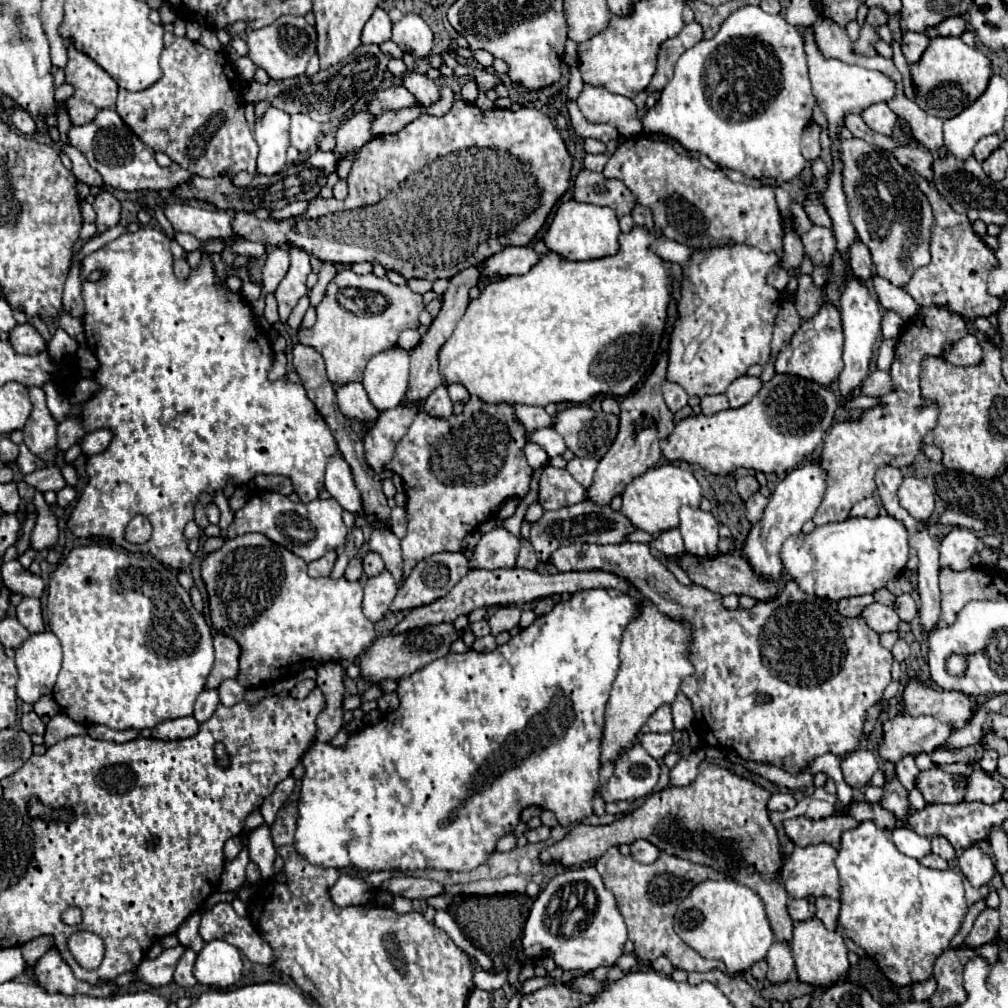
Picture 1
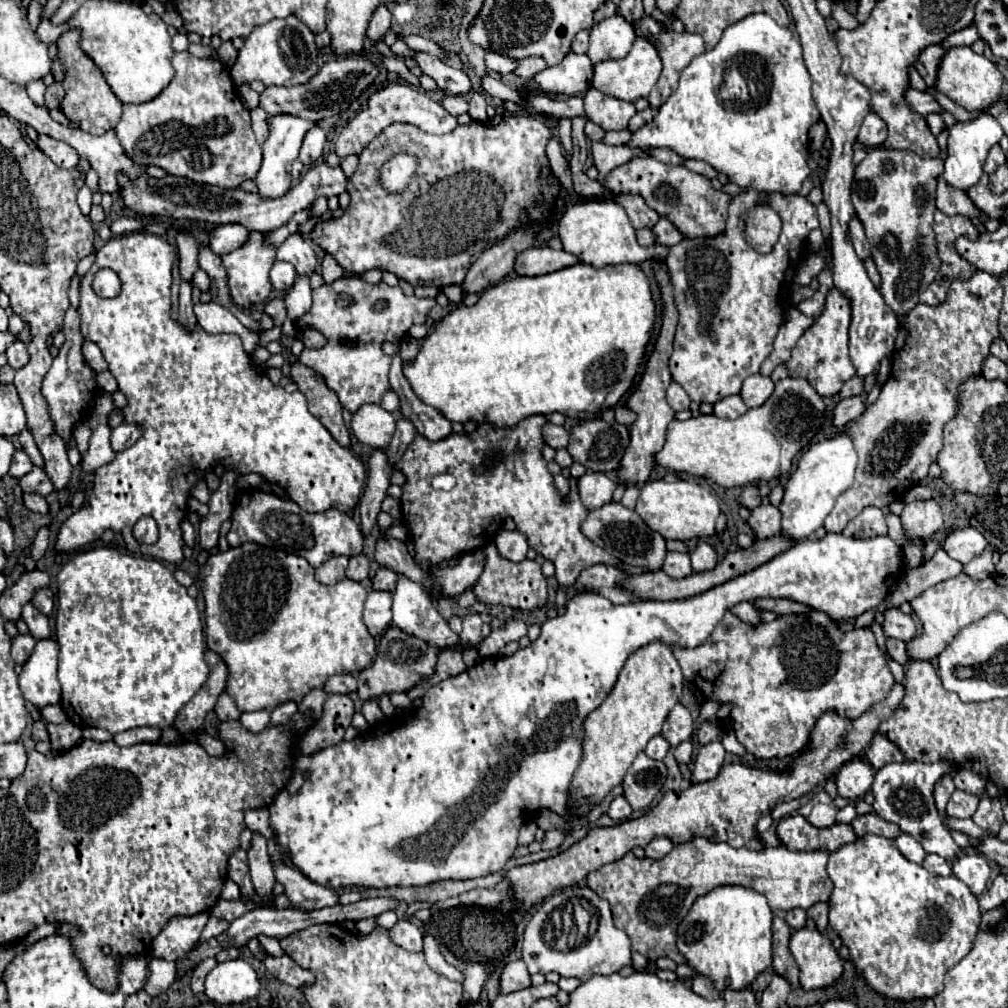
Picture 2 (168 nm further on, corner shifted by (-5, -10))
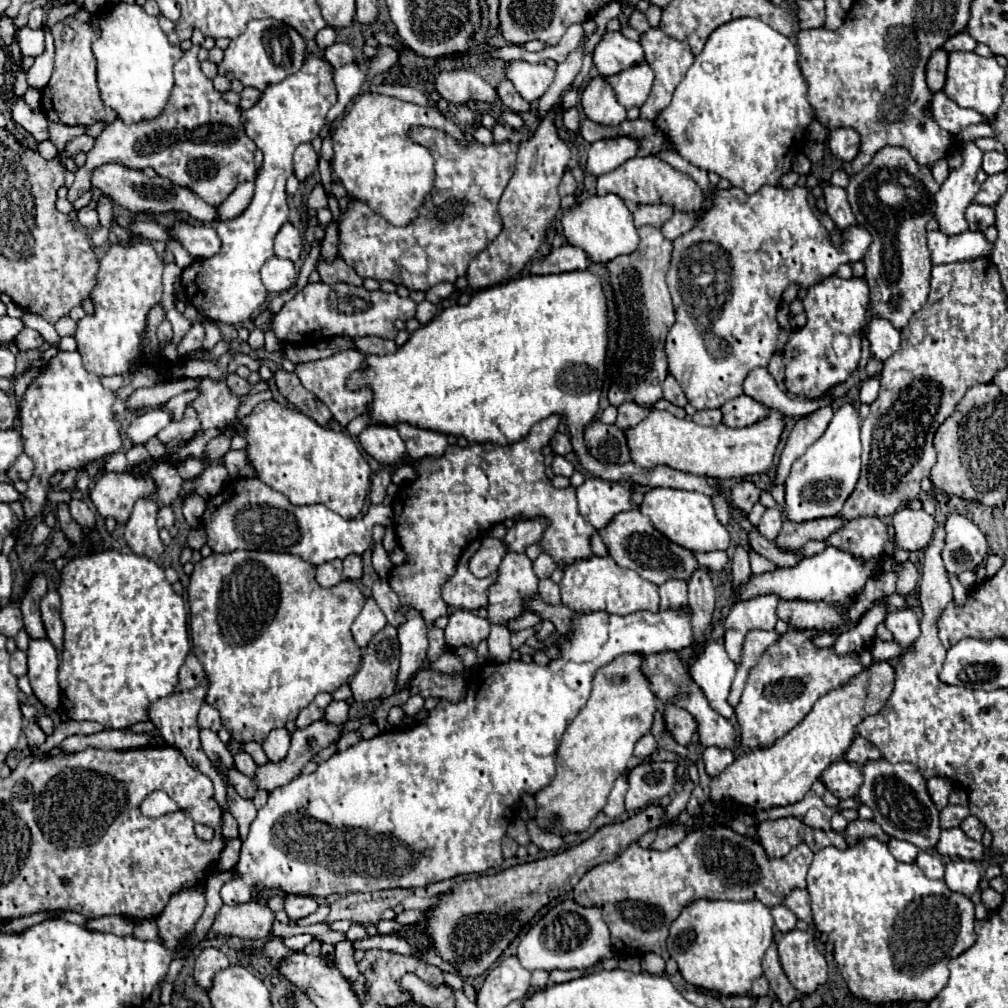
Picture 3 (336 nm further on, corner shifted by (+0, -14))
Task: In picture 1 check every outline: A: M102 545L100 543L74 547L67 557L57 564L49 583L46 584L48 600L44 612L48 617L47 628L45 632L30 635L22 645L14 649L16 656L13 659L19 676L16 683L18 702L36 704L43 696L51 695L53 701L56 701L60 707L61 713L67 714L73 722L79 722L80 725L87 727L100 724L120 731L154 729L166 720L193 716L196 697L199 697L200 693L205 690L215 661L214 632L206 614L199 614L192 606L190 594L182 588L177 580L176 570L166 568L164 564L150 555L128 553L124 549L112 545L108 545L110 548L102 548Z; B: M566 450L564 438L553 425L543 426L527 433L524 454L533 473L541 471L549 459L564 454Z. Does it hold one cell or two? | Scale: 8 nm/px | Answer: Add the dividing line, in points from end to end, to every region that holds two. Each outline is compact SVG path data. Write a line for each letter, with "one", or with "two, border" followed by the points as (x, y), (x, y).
A: two, border (47, 628), (57, 637), (62, 655), (61, 667), (57, 674), (52, 695)
B: two, border (527, 441), (532, 441), (539, 445), (549, 458)

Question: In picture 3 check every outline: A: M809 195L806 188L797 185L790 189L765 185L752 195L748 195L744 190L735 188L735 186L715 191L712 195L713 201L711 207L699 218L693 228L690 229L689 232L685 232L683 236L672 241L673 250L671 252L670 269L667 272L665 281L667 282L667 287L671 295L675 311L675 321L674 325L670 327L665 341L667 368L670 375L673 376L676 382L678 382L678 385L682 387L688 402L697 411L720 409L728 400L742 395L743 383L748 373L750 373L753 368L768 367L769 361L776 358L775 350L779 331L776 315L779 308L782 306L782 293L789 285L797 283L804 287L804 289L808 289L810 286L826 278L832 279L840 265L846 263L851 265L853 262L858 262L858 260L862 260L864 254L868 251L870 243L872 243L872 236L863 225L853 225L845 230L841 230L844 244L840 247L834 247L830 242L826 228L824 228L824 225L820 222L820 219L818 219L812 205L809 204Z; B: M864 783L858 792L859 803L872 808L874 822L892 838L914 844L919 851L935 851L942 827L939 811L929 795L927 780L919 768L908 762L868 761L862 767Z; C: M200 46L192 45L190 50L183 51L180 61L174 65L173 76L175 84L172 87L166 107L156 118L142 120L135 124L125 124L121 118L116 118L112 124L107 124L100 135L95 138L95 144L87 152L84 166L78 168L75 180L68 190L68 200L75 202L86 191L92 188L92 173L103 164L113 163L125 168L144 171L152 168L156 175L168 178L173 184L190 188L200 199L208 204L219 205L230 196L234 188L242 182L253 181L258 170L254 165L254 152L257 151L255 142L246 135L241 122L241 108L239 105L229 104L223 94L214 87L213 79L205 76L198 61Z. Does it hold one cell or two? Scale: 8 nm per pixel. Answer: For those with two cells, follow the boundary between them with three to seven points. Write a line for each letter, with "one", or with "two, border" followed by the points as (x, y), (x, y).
A: one
B: one
C: one

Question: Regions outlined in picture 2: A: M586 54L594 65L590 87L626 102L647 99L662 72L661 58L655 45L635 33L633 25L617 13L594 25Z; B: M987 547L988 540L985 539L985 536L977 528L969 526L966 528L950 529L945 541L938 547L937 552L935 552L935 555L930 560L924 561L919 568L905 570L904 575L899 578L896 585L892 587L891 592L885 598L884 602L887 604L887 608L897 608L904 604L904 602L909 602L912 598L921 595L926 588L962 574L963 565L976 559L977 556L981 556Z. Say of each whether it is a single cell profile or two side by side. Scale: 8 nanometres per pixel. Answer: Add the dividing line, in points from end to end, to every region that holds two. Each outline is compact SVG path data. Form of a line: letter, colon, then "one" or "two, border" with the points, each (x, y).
A: two, border (638, 35), (624, 58), (607, 59), (594, 65)
B: two, border (941, 545), (951, 557), (962, 565)

